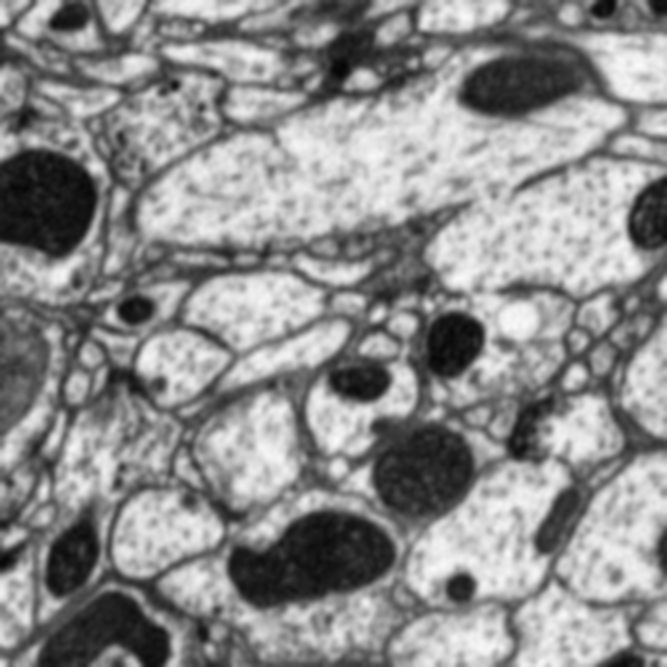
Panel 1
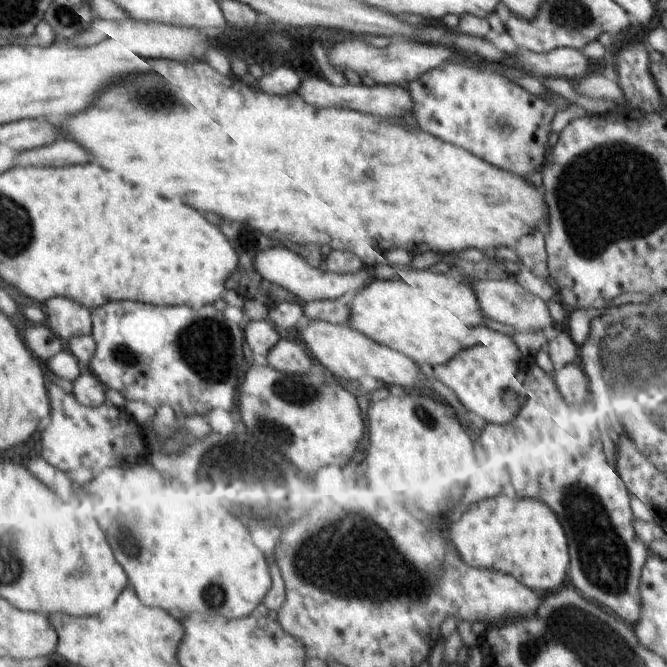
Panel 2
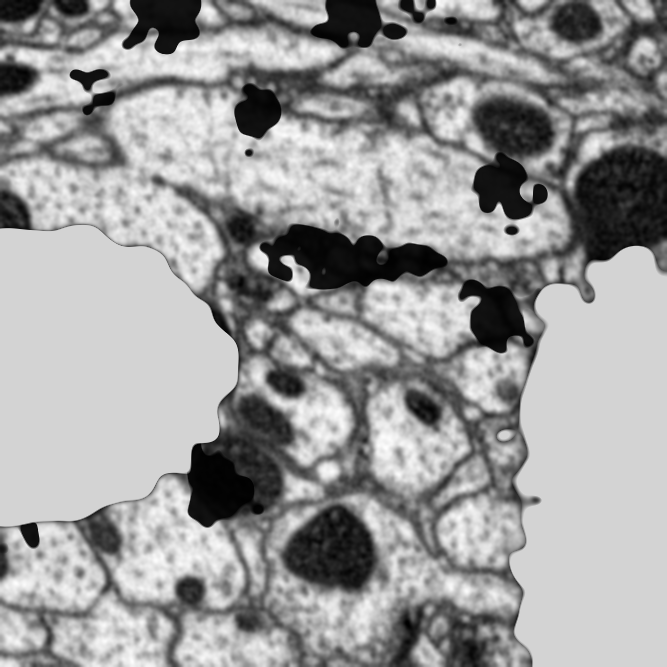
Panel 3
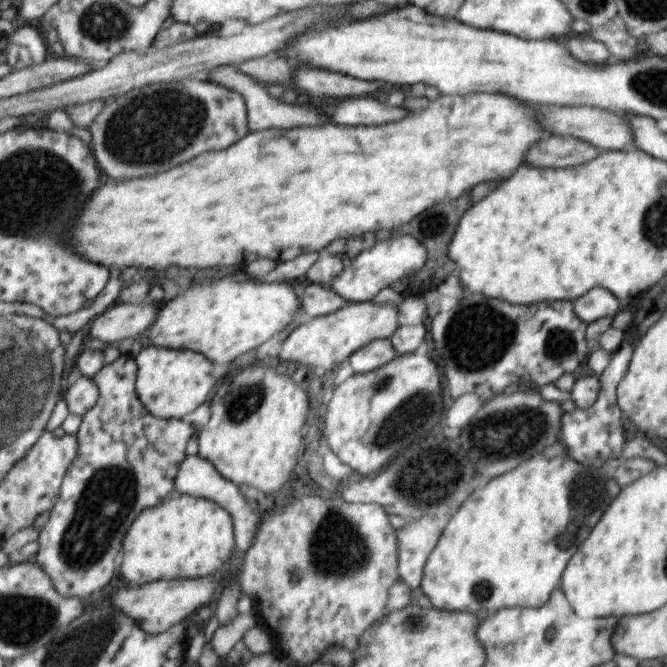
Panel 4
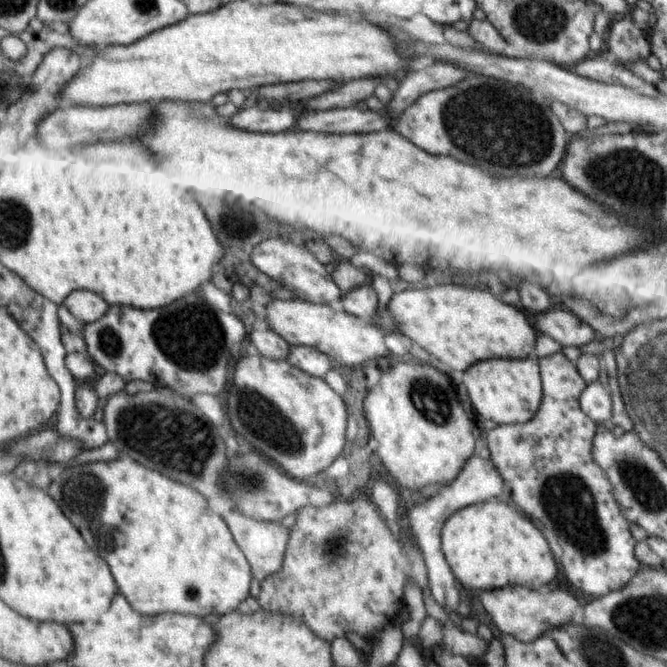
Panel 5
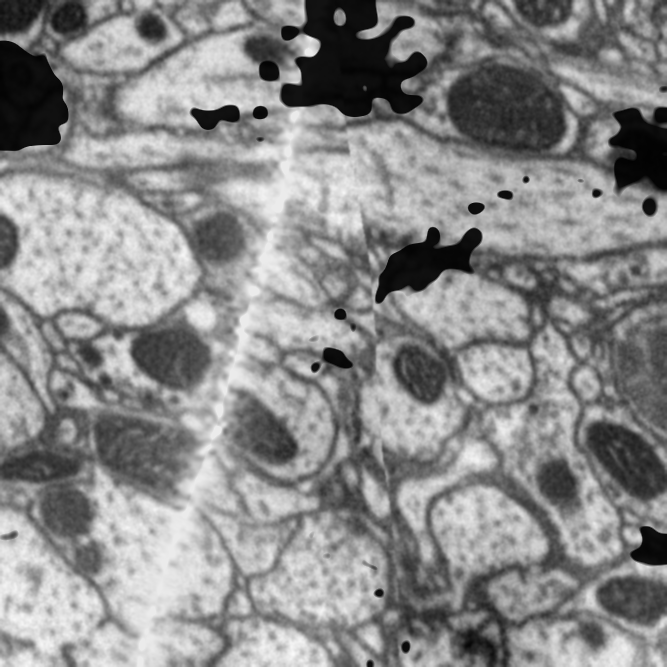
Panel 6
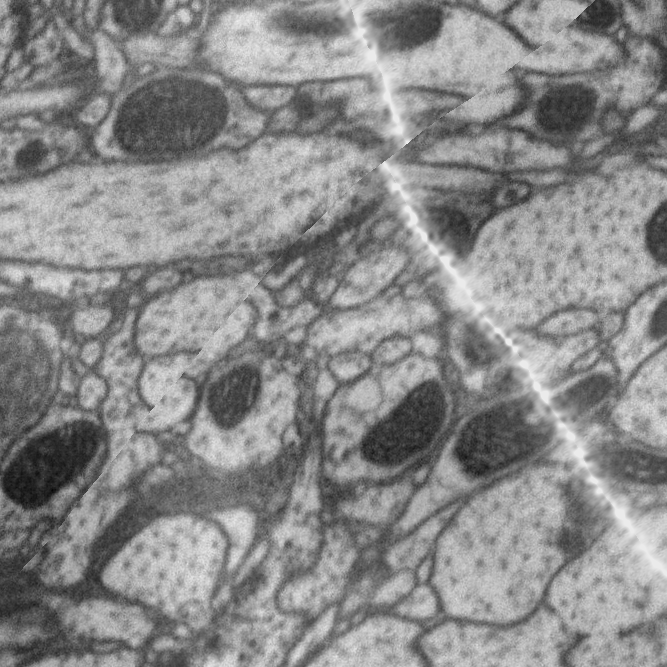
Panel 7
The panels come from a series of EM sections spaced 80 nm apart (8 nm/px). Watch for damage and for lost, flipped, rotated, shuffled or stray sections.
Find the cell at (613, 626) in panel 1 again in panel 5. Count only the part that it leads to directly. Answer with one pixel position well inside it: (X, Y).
(127, 652)

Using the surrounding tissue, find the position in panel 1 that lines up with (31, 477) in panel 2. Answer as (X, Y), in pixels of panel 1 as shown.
(636, 468)

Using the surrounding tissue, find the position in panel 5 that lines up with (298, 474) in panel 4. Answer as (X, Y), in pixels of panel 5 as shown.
(379, 476)

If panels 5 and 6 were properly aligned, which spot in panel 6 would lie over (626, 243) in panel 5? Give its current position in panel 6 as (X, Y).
(638, 224)

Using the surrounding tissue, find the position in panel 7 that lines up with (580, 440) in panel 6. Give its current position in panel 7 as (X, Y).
(94, 444)

